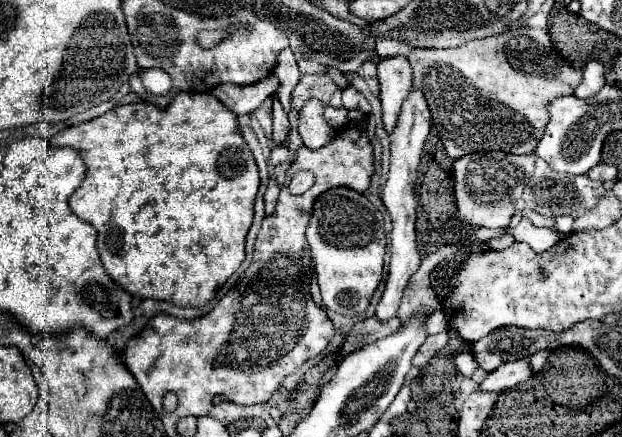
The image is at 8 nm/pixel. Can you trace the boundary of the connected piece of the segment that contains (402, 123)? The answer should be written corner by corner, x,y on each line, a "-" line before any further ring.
411,86
411,94
405,98
397,124
393,128
393,132
389,134
391,140
391,164
389,164
389,178
383,186
381,192
381,200
389,210
391,222
393,222
393,232
391,232
391,264
389,264
389,276
387,276
387,286
383,292
383,298
377,306
377,318
381,322
391,320
397,314
399,302
401,302
401,294
409,282
409,278
417,272
421,258
419,258
419,250
417,250
417,242
415,242
415,208
417,208
417,198
413,194
413,184
415,184
415,170
419,166
419,156
421,156
421,148
429,136
431,130
431,114
429,114
429,106
425,102
423,92
417,86

